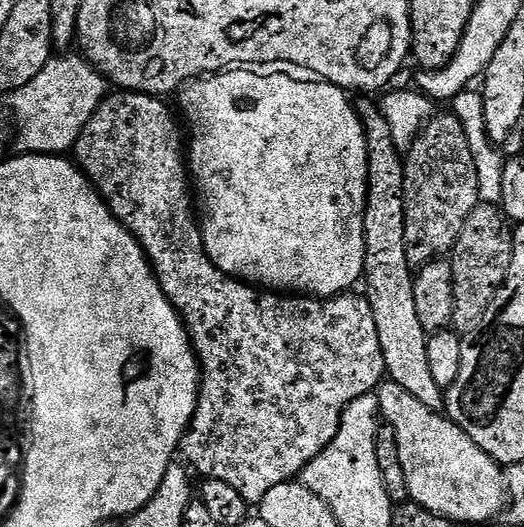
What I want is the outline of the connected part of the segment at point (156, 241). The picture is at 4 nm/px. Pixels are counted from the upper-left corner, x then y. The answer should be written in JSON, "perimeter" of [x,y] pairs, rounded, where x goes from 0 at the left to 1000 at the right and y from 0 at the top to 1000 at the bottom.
{"perimeter":[[[214,175],[198,184],[177,222],[170,226],[170,233],[162,233],[158,254],[151,258],[143,273],[139,298],[151,319],[164,328],[166,342],[189,361],[204,387],[212,391],[212,404],[265,457],[273,482],[281,488],[281,497],[303,533],[307,552],[315,556],[323,575],[338,588],[355,619],[357,638],[365,641],[365,660],[372,666],[372,679],[380,683],[384,702],[380,763],[365,806],[349,824],[345,867],[351,871],[347,873],[374,899],[380,896],[382,907],[405,905],[422,909],[422,917],[437,917],[437,924],[448,926],[460,937],[460,947],[471,951],[473,960],[487,962],[506,947],[506,939],[513,939],[513,932],[521,932],[521,924],[529,924],[538,913],[565,911],[582,884],[597,871],[605,871],[605,863],[613,863],[613,856],[620,856],[620,848],[635,841],[635,833],[643,833],[655,784],[666,772],[666,765],[674,765],[674,757],[689,757],[689,750],[698,746],[716,746],[731,729],[739,698],[735,681],[727,674],[727,643],[719,643],[719,613],[712,605],[712,583],[704,583],[698,562],[685,558],[683,564],[683,554],[664,552],[643,564],[611,567],[584,560],[527,560],[523,554],[510,552],[500,558],[504,564],[494,564],[496,550],[489,543],[460,533],[454,526],[439,526],[408,503],[391,476],[387,440],[380,436],[376,404],[368,395],[368,366],[361,357],[361,313],[353,304],[353,252],[338,222],[334,231],[324,203],[311,192],[317,190],[286,176]]]}

